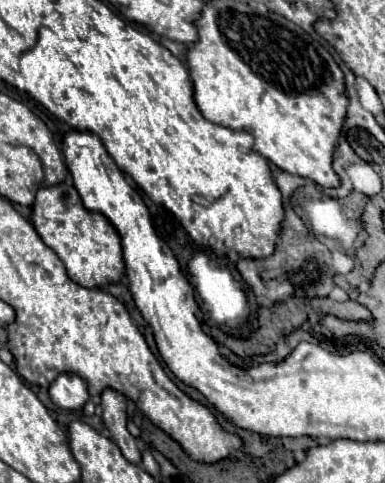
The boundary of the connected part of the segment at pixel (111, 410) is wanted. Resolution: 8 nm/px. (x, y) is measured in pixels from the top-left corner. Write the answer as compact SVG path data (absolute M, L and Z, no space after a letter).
M106 389L102 393L102 421L110 431L110 439L120 447L122 455L130 461L140 465L142 457L136 447L136 439L126 429L126 397L114 389Z

